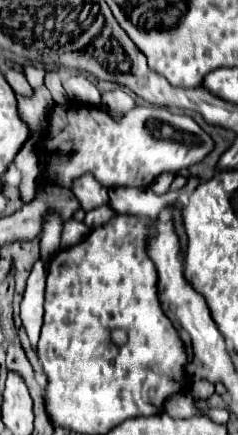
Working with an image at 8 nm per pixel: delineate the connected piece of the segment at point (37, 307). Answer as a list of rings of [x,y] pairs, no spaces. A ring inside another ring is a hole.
[[[37,261],[23,293],[21,301],[21,319],[23,327],[31,339],[31,345],[35,349],[39,341],[39,331],[43,323],[43,295],[45,295],[45,277],[47,277],[47,263]]]

